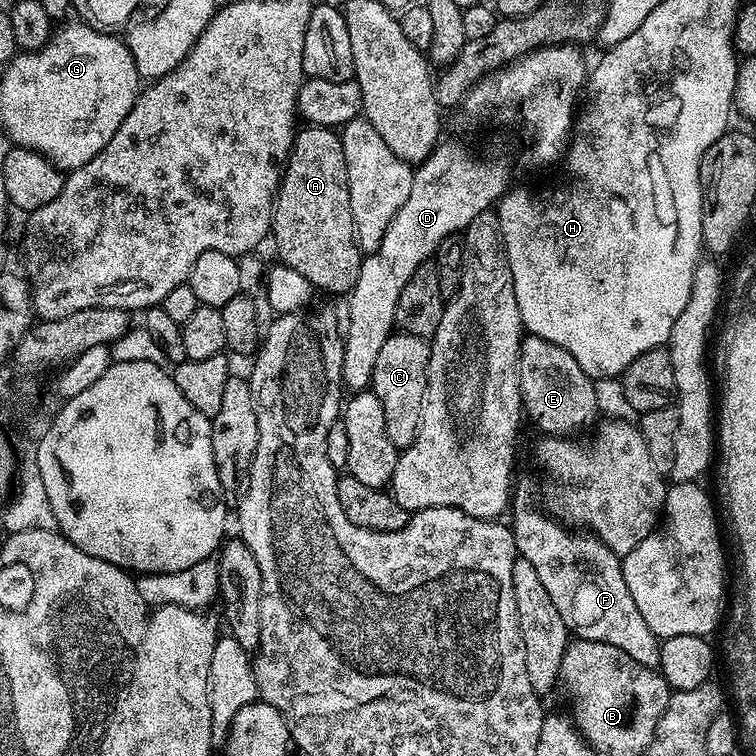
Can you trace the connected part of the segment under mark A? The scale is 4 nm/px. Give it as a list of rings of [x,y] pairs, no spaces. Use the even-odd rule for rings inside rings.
[[[305,127],[297,131],[292,151],[282,168],[280,187],[276,189],[276,202],[272,206],[271,239],[276,239],[276,252],[287,268],[298,270],[302,278],[311,282],[313,289],[324,292],[351,292],[358,282],[362,253],[356,240],[354,214],[350,214],[350,182],[346,174],[346,154],[339,135],[330,128]]]

